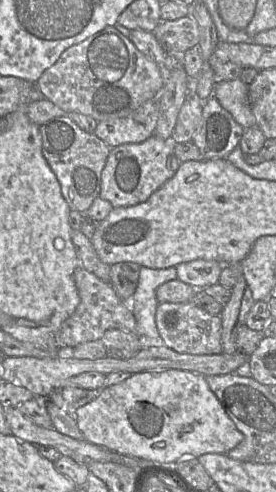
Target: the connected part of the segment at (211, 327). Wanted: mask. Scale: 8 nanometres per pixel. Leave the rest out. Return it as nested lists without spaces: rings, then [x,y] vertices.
[[[159,303],[156,311],[156,327],[164,346],[192,355],[222,354],[220,316],[212,316],[193,303]]]

